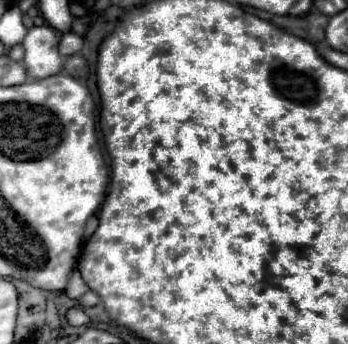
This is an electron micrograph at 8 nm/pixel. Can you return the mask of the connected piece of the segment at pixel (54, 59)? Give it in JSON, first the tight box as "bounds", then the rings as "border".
{"bounds":[22,25,64,79],"border":[[[50,25],[28,29],[22,47],[24,65],[30,77],[44,79],[62,71],[64,57],[58,53],[58,33]]]}

